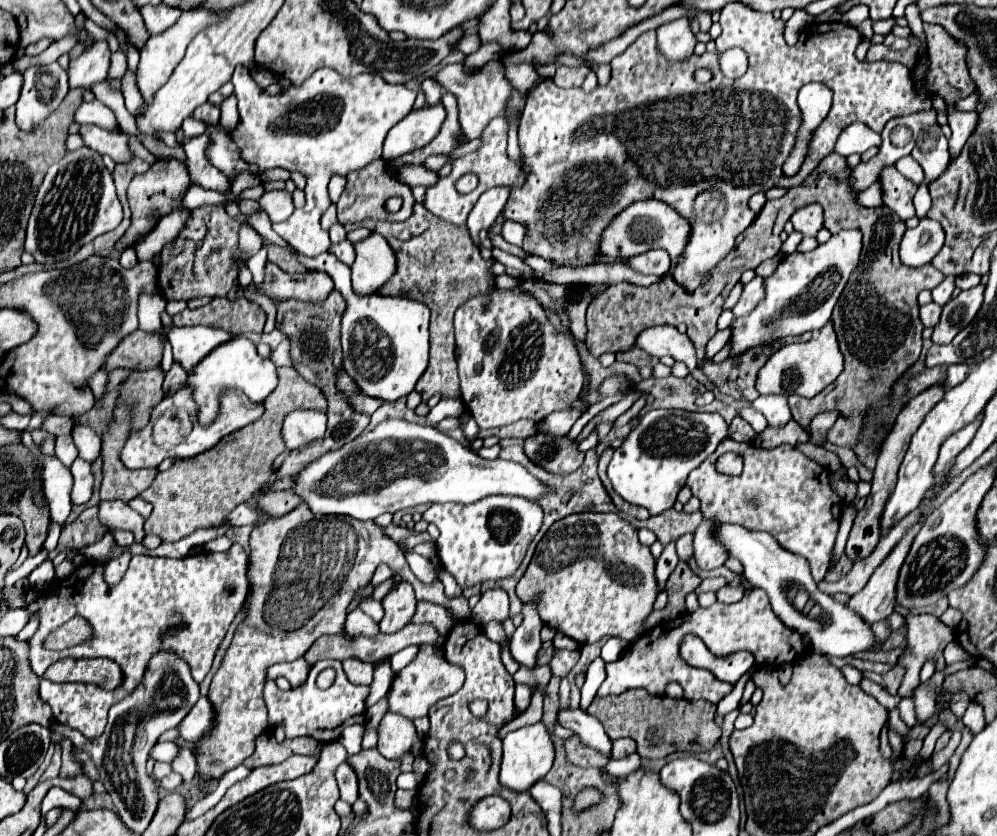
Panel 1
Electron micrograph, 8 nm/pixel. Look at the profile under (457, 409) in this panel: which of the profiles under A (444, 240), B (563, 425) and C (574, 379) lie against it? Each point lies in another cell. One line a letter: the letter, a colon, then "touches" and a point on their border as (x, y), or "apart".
A: touches (451, 396)
B: apart
C: touches (462, 403)

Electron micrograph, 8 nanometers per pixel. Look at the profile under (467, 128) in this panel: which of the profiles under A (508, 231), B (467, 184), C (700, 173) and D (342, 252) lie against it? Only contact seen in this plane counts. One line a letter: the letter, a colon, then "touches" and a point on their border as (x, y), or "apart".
A: apart
B: apart
C: touches (489, 121)
D: apart

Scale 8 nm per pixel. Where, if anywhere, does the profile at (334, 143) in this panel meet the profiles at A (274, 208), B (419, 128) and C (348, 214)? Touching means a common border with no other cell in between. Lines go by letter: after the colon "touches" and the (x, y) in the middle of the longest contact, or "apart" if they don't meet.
A: touches (285, 219)
B: touches (390, 130)
C: touches (362, 167)

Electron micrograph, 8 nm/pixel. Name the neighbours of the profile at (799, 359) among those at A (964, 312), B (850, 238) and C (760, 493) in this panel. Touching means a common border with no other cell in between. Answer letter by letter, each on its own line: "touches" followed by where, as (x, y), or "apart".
A: apart
B: touches (823, 327)
C: apart

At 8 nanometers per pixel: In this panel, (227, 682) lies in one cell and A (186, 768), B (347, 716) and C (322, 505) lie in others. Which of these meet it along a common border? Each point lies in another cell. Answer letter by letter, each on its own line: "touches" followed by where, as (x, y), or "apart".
A: touches (196, 761)
B: touches (265, 704)
C: touches (334, 515)

